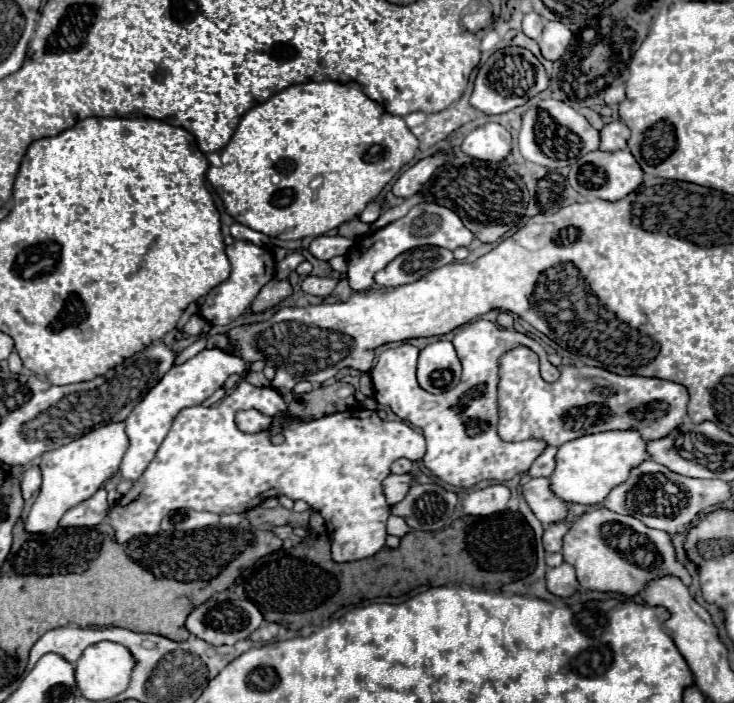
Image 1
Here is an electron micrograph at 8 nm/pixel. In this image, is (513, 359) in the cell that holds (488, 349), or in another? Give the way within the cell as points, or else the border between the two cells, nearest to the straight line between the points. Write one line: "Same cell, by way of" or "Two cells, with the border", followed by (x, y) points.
Two cells, with the border (497, 395), (499, 357), (504, 352), (519, 345), (528, 346), (528, 348), (535, 352), (539, 363), (539, 371), (546, 382)

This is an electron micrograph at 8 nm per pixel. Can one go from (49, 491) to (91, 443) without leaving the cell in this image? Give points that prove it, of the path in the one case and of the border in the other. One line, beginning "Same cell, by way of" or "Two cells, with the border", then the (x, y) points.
Same cell, by way of (54, 482)

